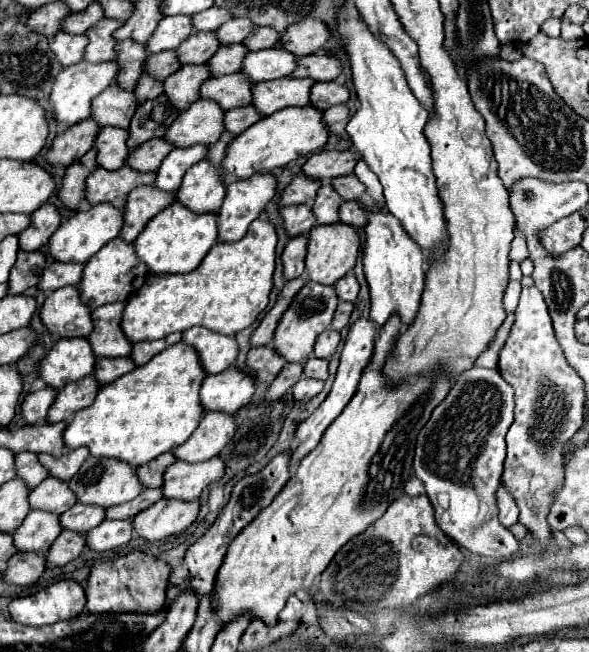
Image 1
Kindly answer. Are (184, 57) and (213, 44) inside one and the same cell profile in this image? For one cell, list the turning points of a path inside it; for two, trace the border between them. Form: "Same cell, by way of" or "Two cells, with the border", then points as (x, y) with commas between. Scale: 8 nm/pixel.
Same cell, by way of (205, 56)

